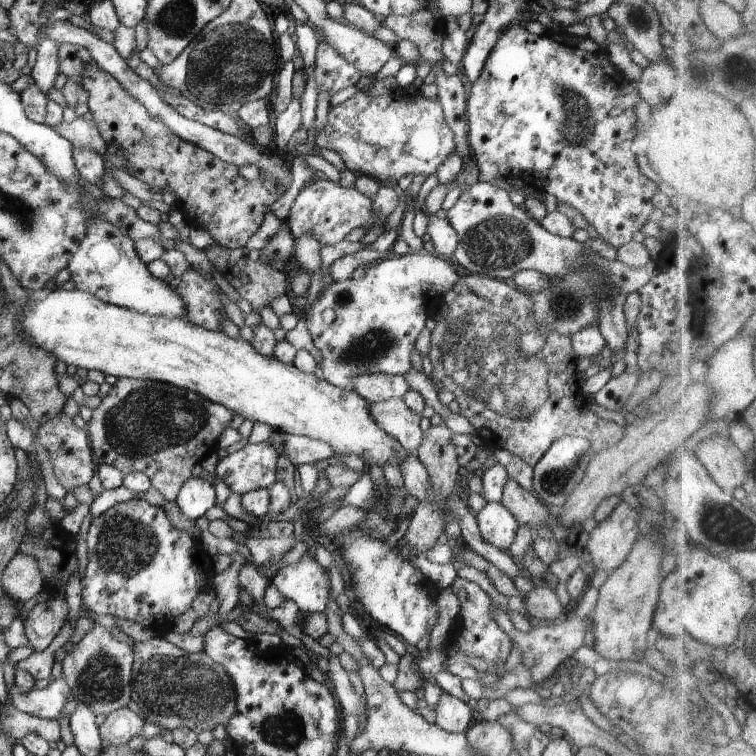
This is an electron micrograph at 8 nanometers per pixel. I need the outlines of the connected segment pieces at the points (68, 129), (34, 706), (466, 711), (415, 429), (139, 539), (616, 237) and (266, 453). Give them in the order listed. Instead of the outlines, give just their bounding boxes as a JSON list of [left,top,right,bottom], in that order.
[[55,118,107,157],[8,675,72,720],[434,692,472,733],[370,398,422,455],[80,499,212,637],[466,24,662,249],[215,440,280,496]]

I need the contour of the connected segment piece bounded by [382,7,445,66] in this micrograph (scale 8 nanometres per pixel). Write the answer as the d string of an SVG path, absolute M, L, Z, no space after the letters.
M426 7L410 16L387 16L382 26L392 30L401 40L416 44L422 62L433 66L444 61L441 50L445 35L442 22L434 18Z

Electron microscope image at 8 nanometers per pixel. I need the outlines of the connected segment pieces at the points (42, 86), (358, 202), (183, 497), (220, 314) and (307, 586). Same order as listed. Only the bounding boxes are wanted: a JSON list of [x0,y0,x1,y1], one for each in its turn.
[[30,38,61,94],[286,178,388,246],[175,477,216,520],[165,267,227,331],[270,552,331,613]]

